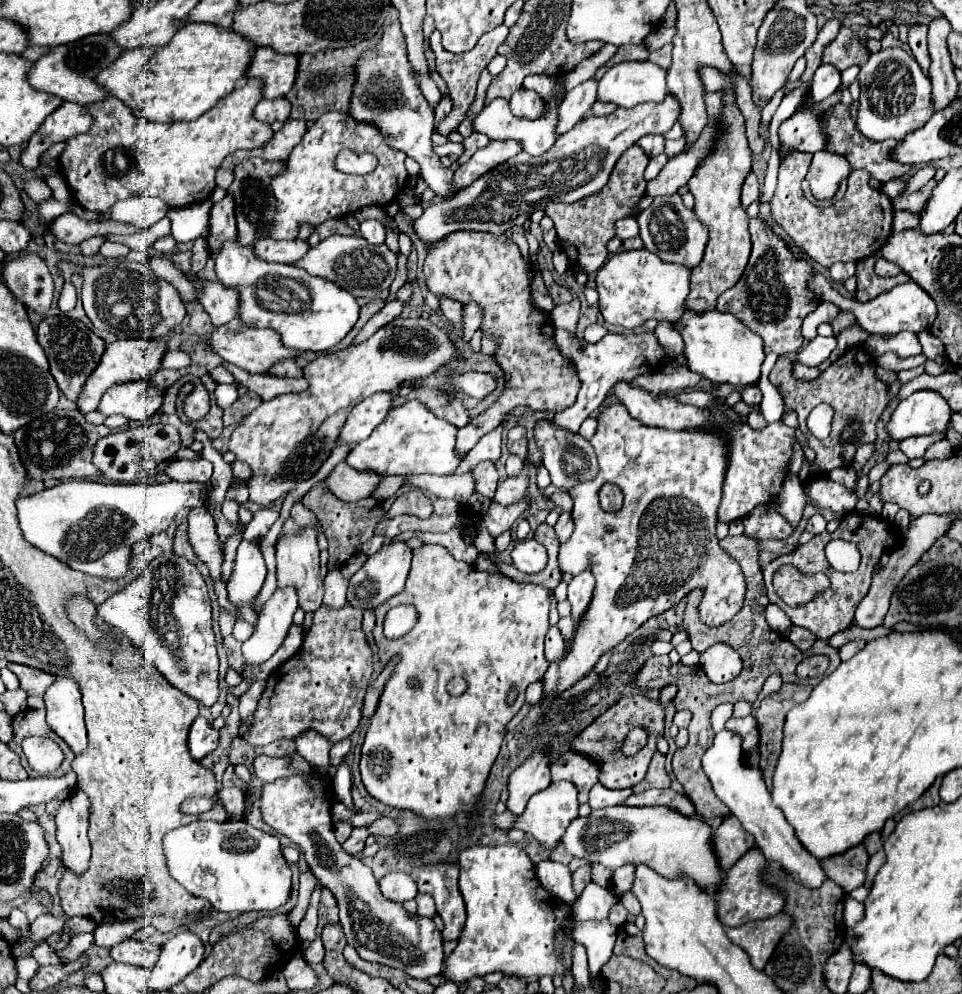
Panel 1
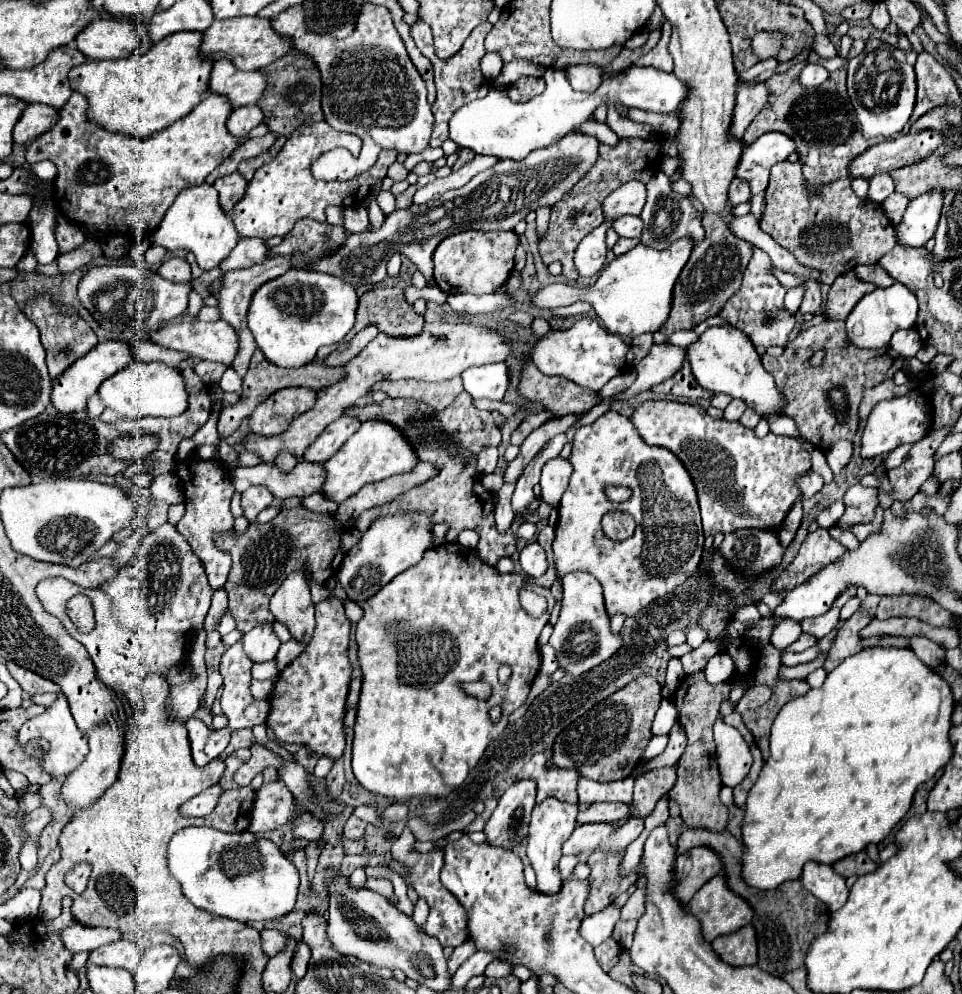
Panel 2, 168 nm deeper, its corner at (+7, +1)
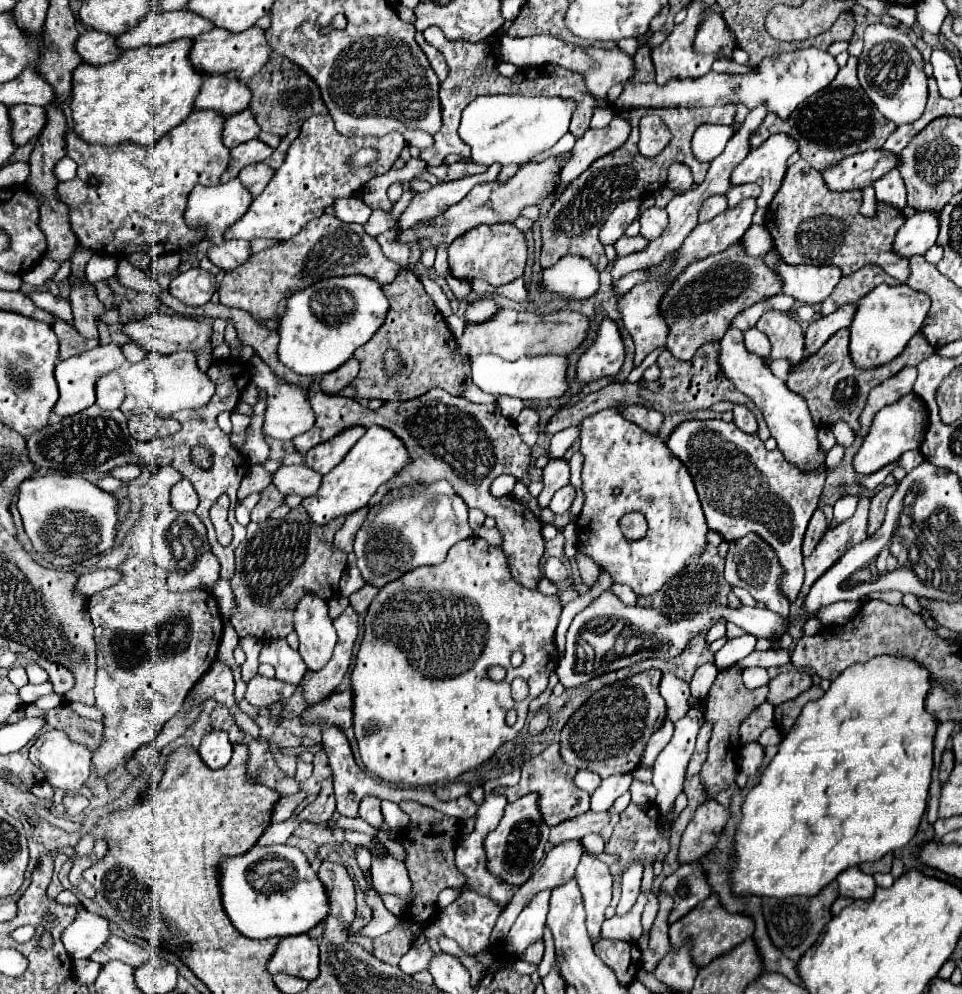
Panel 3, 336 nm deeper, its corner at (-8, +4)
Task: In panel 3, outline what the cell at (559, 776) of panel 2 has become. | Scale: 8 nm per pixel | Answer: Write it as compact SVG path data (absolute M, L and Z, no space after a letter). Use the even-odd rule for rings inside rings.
M551 744L549 748L545 748L539 756L531 758L523 770L521 770L521 780L519 784L515 786L509 786L505 790L507 794L507 802L515 802L519 796L525 796L529 792L535 792L539 796L539 812L545 820L547 826L557 826L569 818L575 818L575 816L581 816L589 810L589 794L575 788L575 784L571 782L573 776L575 776L575 768L567 766L563 760L561 760L561 754L559 754L559 744Z

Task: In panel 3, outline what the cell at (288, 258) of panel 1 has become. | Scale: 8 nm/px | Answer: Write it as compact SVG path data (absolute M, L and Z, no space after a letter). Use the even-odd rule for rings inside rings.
M229 240L223 244L213 244L207 250L207 258L225 272L241 266L249 256L251 252L247 240Z

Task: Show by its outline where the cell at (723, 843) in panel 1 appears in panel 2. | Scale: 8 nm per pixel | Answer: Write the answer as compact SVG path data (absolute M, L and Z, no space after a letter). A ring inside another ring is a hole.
M700 845L692 847L678 855L676 859L676 873L674 873L674 895L680 899L680 903L688 903L692 895L714 875L722 871L720 855L710 851L710 847Z

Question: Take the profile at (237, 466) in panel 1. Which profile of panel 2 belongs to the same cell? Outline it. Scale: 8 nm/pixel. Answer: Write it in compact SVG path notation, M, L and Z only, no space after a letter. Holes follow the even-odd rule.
M300 461L292 473L284 475L276 465L254 465L254 467L238 467L232 473L232 483L238 493L246 491L250 485L266 485L274 497L308 497L322 489L326 479L324 465Z

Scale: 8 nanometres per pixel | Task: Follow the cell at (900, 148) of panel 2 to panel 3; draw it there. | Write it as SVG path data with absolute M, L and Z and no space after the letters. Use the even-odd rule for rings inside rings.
M867 150L855 156L847 156L847 160L841 160L839 164L833 164L833 168L823 170L823 182L831 186L835 192L855 190L871 186L875 180L879 180L885 172L897 166L897 156L885 152L885 150Z

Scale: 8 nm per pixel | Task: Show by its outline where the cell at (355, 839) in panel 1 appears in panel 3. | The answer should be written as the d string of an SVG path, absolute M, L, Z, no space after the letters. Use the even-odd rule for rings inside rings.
M365 796L361 800L361 806L359 806L359 816L371 824L373 828L379 828L381 822L383 822L383 814L381 814L381 800L377 796Z

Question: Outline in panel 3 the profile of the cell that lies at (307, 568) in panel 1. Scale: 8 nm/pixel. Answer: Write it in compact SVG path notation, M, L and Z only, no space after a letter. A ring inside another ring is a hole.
M305 594L295 610L295 632L299 636L299 656L307 670L323 668L333 654L337 634L327 614L327 602L315 594Z

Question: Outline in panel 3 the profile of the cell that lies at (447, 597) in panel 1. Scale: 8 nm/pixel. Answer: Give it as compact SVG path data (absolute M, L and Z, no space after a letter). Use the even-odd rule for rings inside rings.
M471 536L471 538L455 544L449 550L447 560L443 564L420 566L415 568L415 572L407 572L407 576L403 576L403 580L393 580L391 584L387 584L387 588L381 588L367 610L365 636L363 636L363 642L361 642L359 652L357 652L355 668L351 672L353 728L355 728L355 738L359 744L363 764L373 774L383 778L385 782L407 784L407 786L427 786L427 784L435 784L435 782L451 782L451 780L459 778L463 772L475 770L479 764L489 760L503 742L509 742L519 734L519 730L523 728L525 718L527 718L527 704L547 688L547 678L555 670L557 660L559 660L559 652L555 648L555 628L559 622L559 614L561 614L561 604L559 604L557 596L543 596L541 592L523 588L519 582L515 582L515 578L511 576L505 552L499 546L487 544L479 536ZM515 650L521 650L527 656L519 668L513 668L509 662L509 656ZM489 666L503 666L507 670L507 678L503 682L493 682L487 676ZM517 676L529 684L529 696L523 700L523 704L517 704L511 698L511 680ZM511 708L517 710L517 714L519 714L515 726L505 724L505 714Z

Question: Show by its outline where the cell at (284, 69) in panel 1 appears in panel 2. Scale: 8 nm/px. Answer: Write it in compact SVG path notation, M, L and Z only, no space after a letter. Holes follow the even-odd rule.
M218 59L212 69L208 91L226 95L234 107L244 107L256 103L264 87L268 87L268 75L264 75L264 71L240 71L232 67L228 59Z

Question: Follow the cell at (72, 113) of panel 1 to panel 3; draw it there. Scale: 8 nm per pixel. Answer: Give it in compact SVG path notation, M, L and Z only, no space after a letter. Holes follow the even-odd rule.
M19 104L9 108L11 116L11 138L15 146L27 144L33 136L37 136L45 124L45 108Z

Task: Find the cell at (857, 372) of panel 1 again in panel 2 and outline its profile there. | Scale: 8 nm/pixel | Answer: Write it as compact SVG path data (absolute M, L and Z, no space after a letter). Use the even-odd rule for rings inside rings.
M822 321L820 325L800 331L780 357L762 355L764 369L774 377L778 391L784 395L784 415L794 419L800 435L822 451L840 439L854 439L860 423L858 405L864 391L890 379L902 367L902 357L890 347L884 349L884 355L882 351L864 351L852 347L846 337L844 321ZM820 347L826 349L826 359L820 367L812 367L806 359Z

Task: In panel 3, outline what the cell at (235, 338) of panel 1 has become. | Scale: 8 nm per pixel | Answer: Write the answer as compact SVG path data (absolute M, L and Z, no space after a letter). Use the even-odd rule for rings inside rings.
M151 314L145 316L141 320L133 320L133 322L125 322L121 332L135 344L139 344L143 350L147 352L161 352L161 354L171 354L171 352L179 352L179 350L191 350L197 352L203 346L211 344L211 326L207 322L199 322L193 318L185 318L179 314Z

